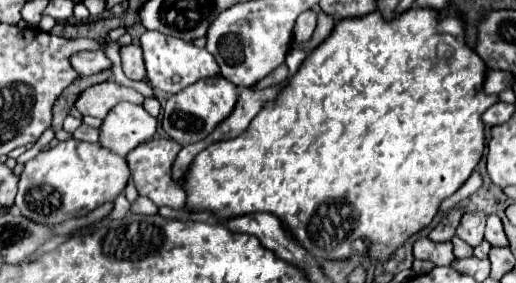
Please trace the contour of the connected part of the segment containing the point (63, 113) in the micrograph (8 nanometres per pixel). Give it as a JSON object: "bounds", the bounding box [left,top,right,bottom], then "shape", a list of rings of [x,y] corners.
{"bounds":[52,70,111,132],"shape":[[[104,70],[98,74],[94,74],[94,76],[80,76],[80,78],[76,78],[76,82],[72,82],[72,84],[70,84],[62,94],[60,94],[60,98],[58,98],[58,100],[56,100],[56,104],[54,104],[52,130],[54,130],[54,132],[58,132],[58,130],[62,128],[62,122],[64,122],[64,118],[68,116],[70,108],[74,106],[74,102],[78,100],[78,96],[80,96],[88,86],[105,82],[110,79],[111,76],[111,70]]]}

